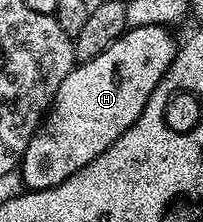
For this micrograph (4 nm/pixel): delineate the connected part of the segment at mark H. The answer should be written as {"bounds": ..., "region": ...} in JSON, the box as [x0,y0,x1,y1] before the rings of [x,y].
{"bounds":[20,24,176,191],"region":[[[157,24],[156,26],[140,26],[139,28],[127,27],[122,36],[104,54],[96,54],[96,58],[75,63],[74,69],[60,82],[60,90],[56,90],[52,107],[45,113],[44,119],[28,142],[26,153],[22,156],[20,171],[22,183],[29,191],[48,190],[60,186],[76,170],[88,166],[92,158],[104,154],[124,130],[128,130],[140,118],[152,90],[164,78],[170,63],[174,61],[176,40],[170,37],[169,27]]]}

